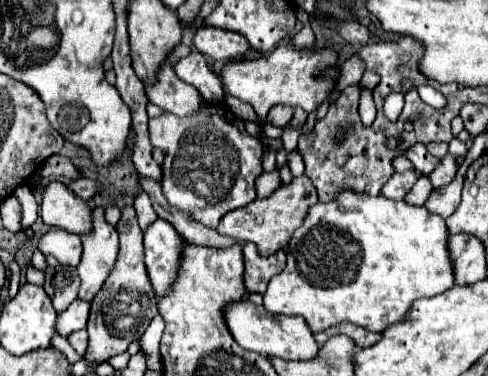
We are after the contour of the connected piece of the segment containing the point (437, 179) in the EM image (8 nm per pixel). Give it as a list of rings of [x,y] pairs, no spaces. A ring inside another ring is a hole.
[[[444,156],[444,158],[440,160],[440,164],[434,168],[434,172],[432,172],[428,178],[430,178],[430,182],[434,184],[434,188],[440,188],[440,186],[448,184],[448,182],[454,178],[456,170],[458,170],[456,158],[454,158],[454,156]]]

